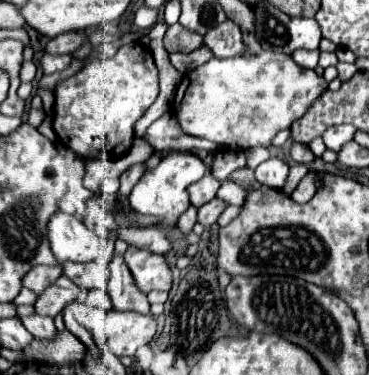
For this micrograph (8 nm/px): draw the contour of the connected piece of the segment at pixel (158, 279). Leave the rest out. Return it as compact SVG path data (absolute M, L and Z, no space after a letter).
M128 247L126 265L134 277L136 287L142 293L150 293L154 289L170 291L172 271L170 271L170 265L164 259L164 255L156 255L150 251L140 251L140 249Z

